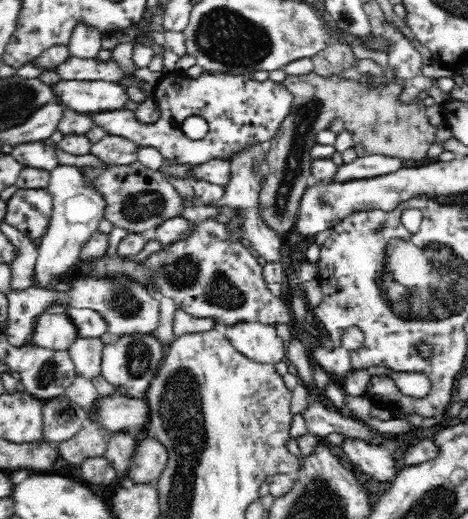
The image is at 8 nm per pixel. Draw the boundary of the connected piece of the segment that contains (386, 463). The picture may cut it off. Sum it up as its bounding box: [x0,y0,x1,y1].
[339,436,410,485]

